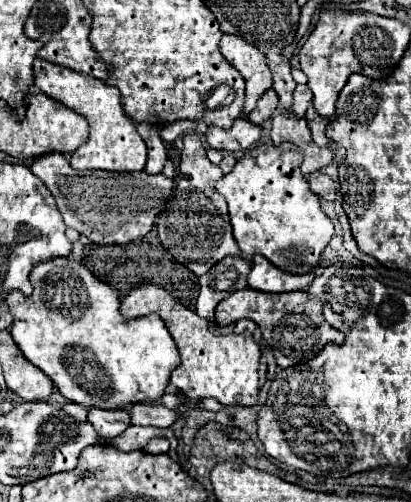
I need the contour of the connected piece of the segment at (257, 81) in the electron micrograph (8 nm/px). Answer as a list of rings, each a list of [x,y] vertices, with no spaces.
[[[234,34],[222,36],[220,52],[246,80],[246,100],[240,112],[240,118],[246,118],[254,110],[258,98],[272,86],[270,68],[256,46],[250,46]]]

